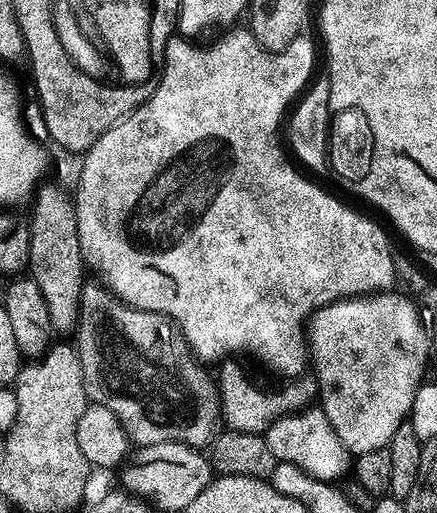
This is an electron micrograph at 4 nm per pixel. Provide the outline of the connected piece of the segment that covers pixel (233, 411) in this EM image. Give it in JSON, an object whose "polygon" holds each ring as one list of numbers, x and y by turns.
{"polygon":[[219,361,218,374,216,373,220,418,226,430,265,435,271,423,285,414,294,414,297,410,305,409,318,398,318,379,313,376,299,376,282,384,286,386,279,390,261,390,246,379,240,363,230,361]]}

